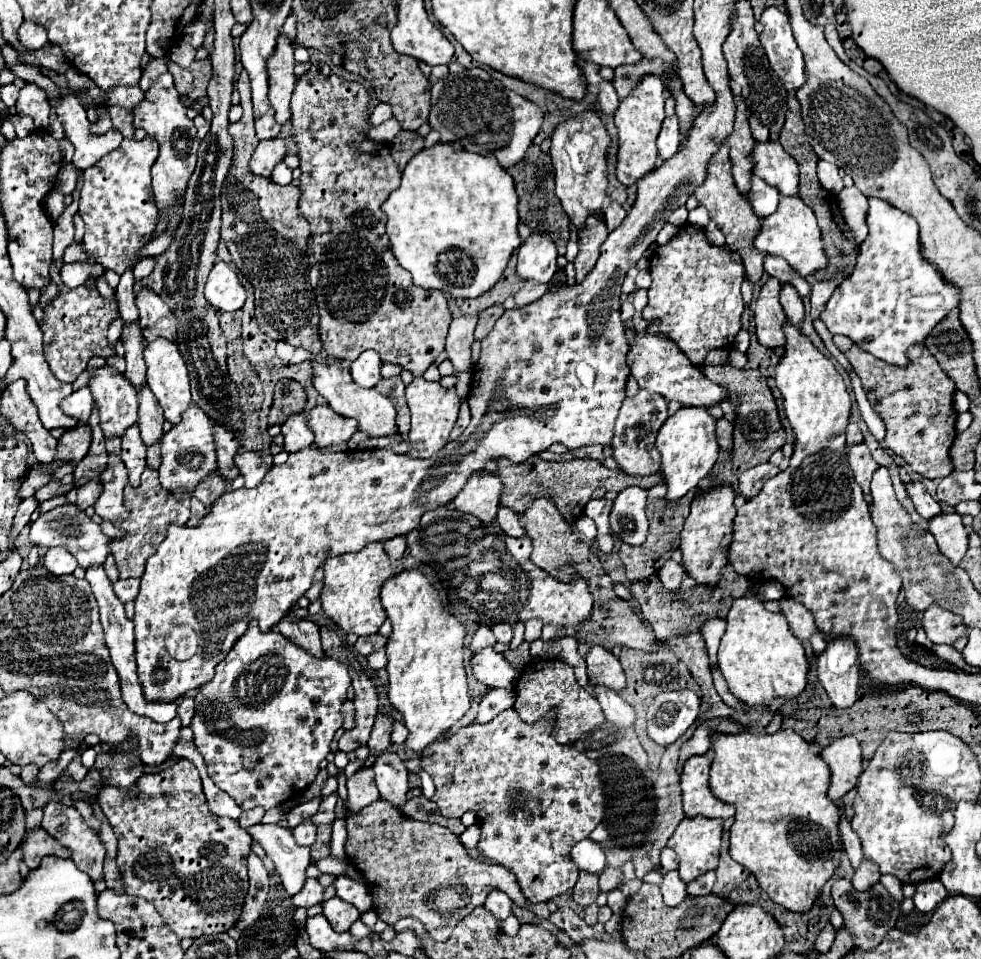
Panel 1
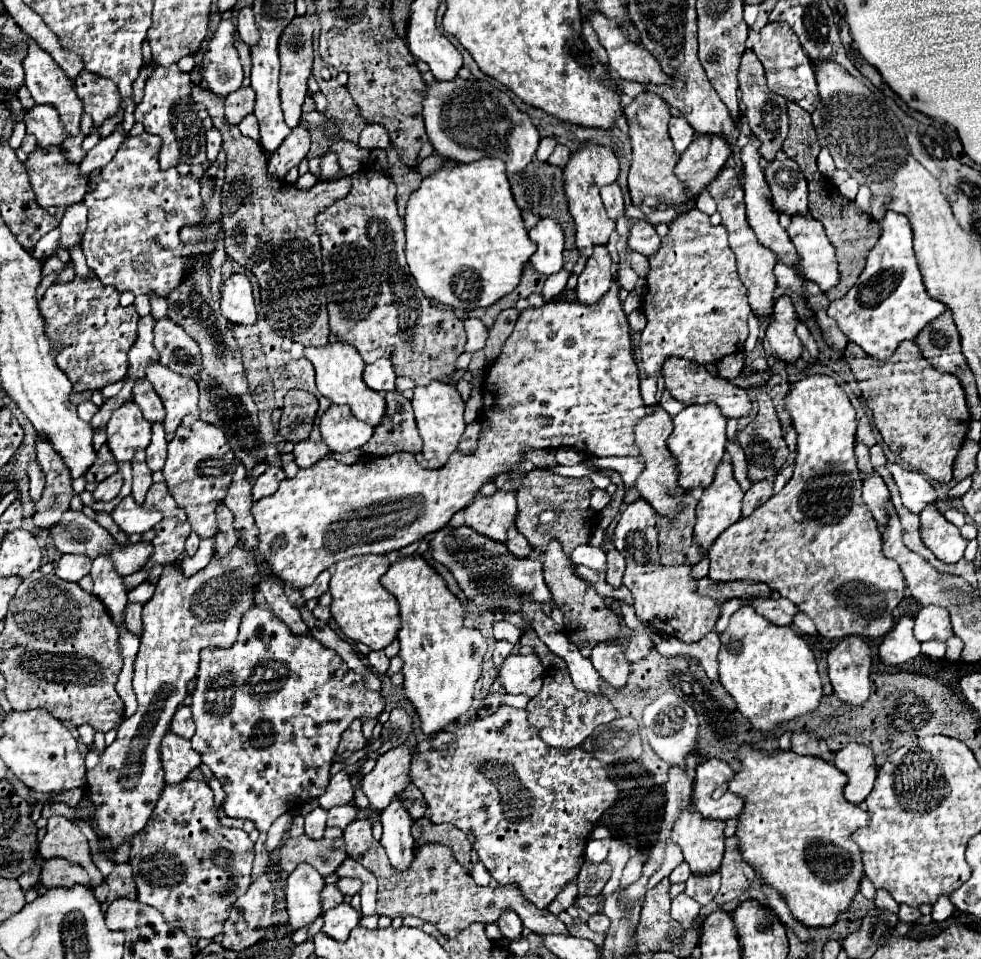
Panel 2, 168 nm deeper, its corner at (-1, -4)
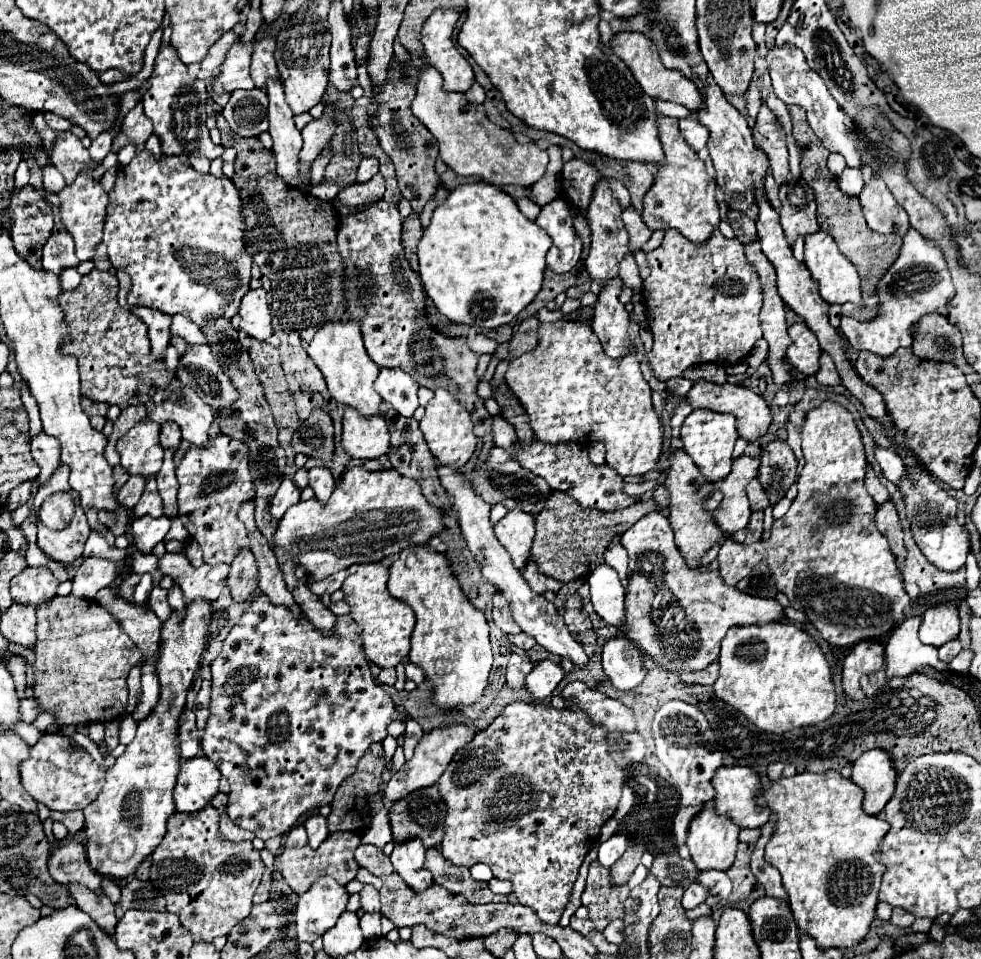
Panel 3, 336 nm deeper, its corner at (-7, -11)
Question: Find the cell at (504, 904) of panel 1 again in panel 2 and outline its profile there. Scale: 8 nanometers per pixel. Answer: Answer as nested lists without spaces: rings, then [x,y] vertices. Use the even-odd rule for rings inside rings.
[[[504,912],[502,914],[502,918],[498,920],[498,928],[500,928],[502,936],[506,940],[510,940],[510,942],[518,940],[522,936],[522,930],[524,930],[522,920],[518,918],[518,914],[512,914],[512,912]]]

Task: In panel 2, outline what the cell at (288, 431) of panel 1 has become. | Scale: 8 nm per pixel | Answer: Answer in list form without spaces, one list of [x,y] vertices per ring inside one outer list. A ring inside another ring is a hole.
[[[304,440],[294,444],[294,456],[296,456],[296,464],[298,468],[310,468],[314,466],[314,462],[320,462],[322,458],[328,458],[332,452],[324,442],[312,442],[312,440]]]

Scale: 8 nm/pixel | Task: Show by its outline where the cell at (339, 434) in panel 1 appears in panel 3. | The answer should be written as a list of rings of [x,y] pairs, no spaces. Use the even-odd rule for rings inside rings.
[[[346,407],[342,419],[342,449],[356,459],[376,459],[386,455],[390,445],[388,427],[382,415],[360,417],[354,409]]]

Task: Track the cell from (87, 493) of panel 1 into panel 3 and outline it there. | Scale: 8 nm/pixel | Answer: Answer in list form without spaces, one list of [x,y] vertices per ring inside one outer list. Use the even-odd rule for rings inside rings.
[[[130,475],[130,479],[120,487],[120,491],[116,495],[118,503],[124,505],[124,507],[128,507],[128,509],[132,509],[138,503],[138,499],[140,499],[140,495],[144,491],[144,483],[146,483],[144,477]]]

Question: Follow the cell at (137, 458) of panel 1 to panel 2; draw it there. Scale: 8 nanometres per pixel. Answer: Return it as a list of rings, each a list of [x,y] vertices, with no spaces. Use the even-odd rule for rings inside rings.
[[[142,450],[136,452],[136,458],[132,462],[132,476],[134,476],[134,482],[132,482],[132,498],[138,504],[144,504],[146,492],[152,486],[152,474],[150,474],[150,468],[146,466],[144,452]]]

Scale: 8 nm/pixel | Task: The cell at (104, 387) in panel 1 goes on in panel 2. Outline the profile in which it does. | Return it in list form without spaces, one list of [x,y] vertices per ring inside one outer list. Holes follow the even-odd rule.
[[[134,402],[122,404],[112,412],[108,422],[108,446],[118,462],[132,462],[136,450],[146,450],[150,444],[150,422],[142,416]]]

